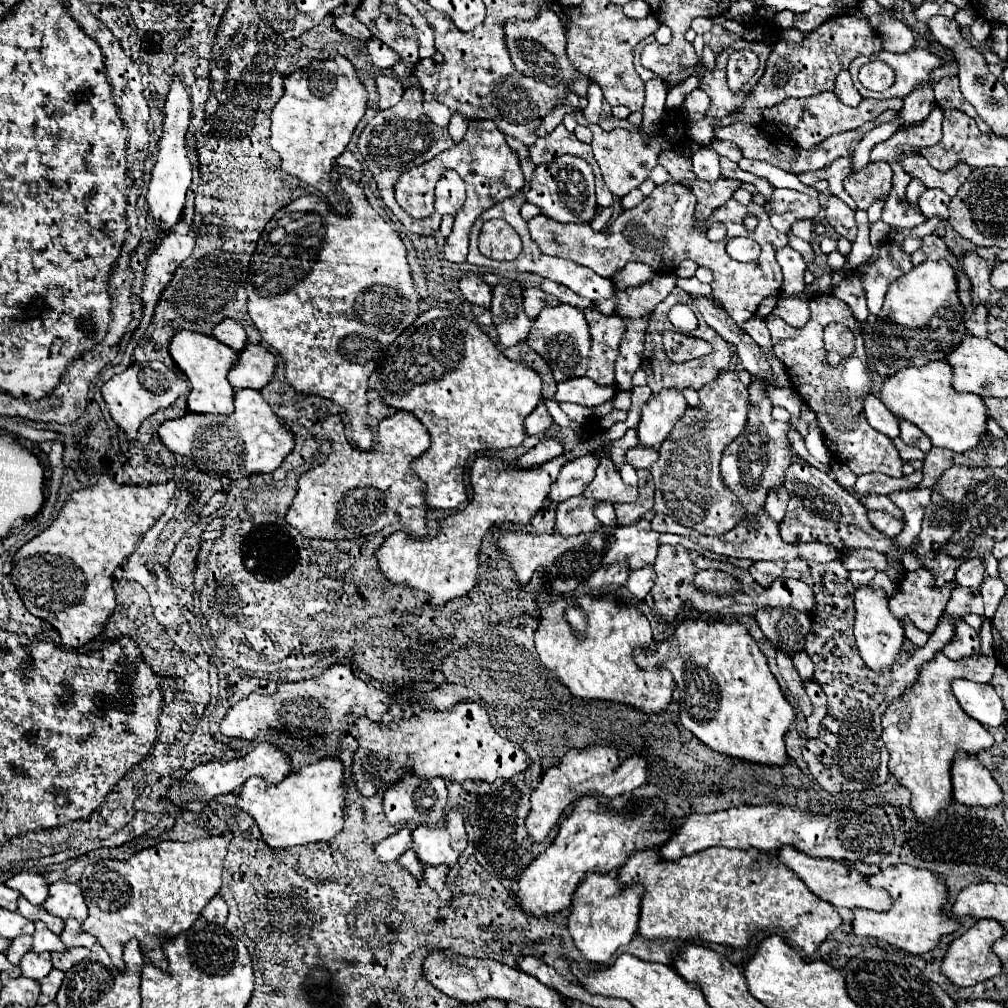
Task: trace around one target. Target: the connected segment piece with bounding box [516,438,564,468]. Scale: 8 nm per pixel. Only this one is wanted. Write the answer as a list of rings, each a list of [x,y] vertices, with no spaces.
[[[548,438],[548,440],[542,440],[540,444],[536,444],[536,448],[528,450],[516,464],[522,468],[524,466],[540,466],[560,454],[564,454],[564,446],[556,438]]]

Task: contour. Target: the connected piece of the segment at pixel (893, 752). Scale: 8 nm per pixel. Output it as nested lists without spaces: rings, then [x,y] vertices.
[[[942,652],[934,654],[918,674],[918,682],[896,698],[882,716],[882,740],[890,752],[888,768],[896,780],[906,786],[912,794],[912,810],[920,822],[938,816],[940,810],[952,804],[952,782],[950,766],[956,752],[978,754],[994,744],[992,734],[974,718],[970,718],[950,690],[954,678],[966,678],[977,683],[988,684],[992,680],[994,668],[998,666],[994,656],[974,654],[970,658],[950,660]]]

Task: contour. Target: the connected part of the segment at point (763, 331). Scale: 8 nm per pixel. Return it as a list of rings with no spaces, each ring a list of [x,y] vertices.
[[[758,316],[750,318],[750,320],[746,322],[746,326],[742,326],[742,330],[744,330],[746,334],[750,334],[752,340],[754,340],[764,352],[772,352],[770,332],[768,332],[768,328],[766,328],[766,324],[764,324],[762,318],[758,318]]]

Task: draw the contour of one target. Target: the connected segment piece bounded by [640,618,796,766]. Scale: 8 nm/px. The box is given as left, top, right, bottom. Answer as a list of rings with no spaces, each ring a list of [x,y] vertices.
[[[704,618],[682,620],[674,634],[660,642],[654,658],[644,658],[640,666],[646,670],[664,666],[672,672],[680,692],[682,726],[712,750],[766,766],[786,762],[784,734],[796,712],[746,624]]]

